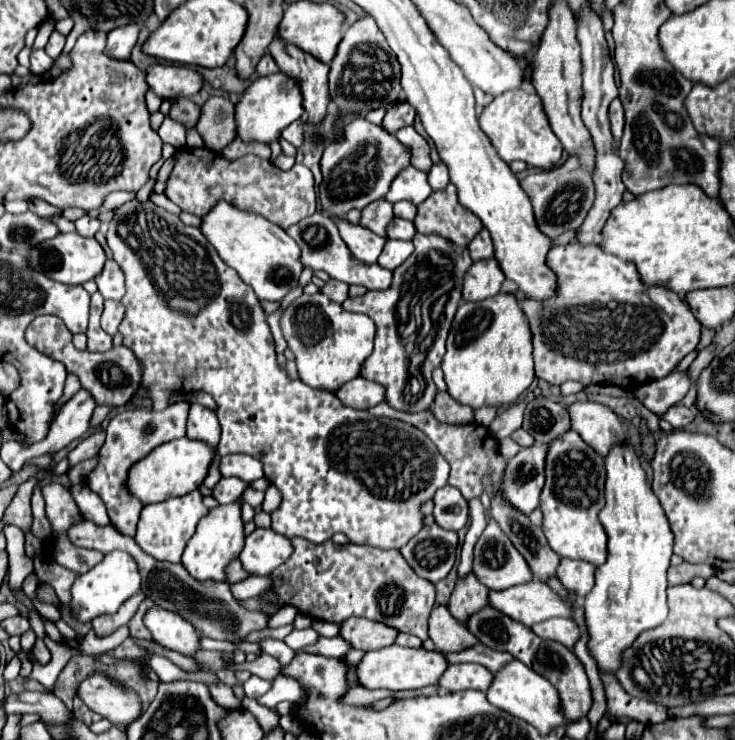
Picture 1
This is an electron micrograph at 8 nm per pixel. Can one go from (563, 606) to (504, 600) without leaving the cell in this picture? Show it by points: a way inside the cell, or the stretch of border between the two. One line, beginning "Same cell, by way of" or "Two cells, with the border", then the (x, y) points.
Same cell, by way of (544, 613)

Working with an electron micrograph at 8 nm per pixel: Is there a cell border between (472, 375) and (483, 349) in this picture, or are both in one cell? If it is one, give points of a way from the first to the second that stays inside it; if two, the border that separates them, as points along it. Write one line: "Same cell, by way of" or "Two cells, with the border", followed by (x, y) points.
Same cell, by way of (469, 360)

